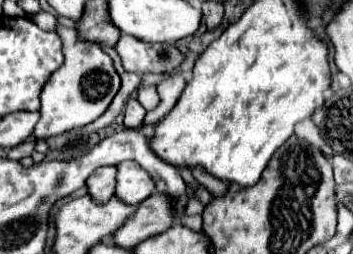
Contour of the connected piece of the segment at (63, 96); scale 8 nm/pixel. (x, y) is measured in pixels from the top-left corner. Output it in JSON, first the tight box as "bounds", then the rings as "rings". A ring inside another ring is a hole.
{"bounds":[32,25,120,139],"rings":[[[58,25],[58,35],[64,45],[64,63],[42,87],[40,121],[32,133],[36,139],[46,139],[92,123],[108,109],[120,89],[120,77],[112,65],[110,55],[106,55],[98,45],[90,41],[80,41],[74,29]]]}

